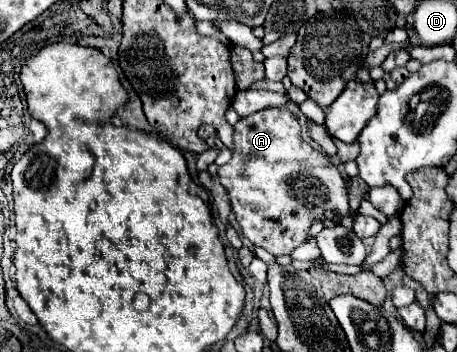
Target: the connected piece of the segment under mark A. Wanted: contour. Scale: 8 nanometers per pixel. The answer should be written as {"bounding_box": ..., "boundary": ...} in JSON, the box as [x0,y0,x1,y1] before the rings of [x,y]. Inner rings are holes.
{"bounding_box":[218,107,350,257],"boundary":[[[272,107],[250,117],[240,117],[234,125],[234,155],[226,165],[218,167],[218,177],[230,195],[232,211],[244,237],[274,257],[290,255],[294,247],[304,243],[310,227],[322,221],[326,211],[340,217],[350,211],[340,171],[324,151],[304,141],[302,127],[288,109]],[[306,177],[312,177],[312,207],[300,207],[298,199],[302,193],[300,179]]]}

